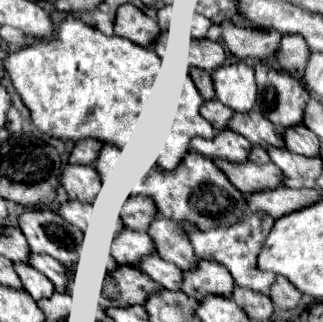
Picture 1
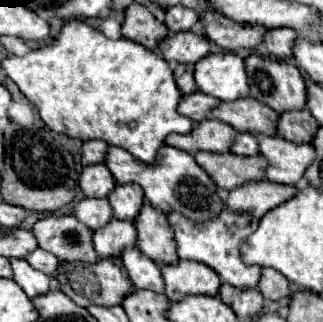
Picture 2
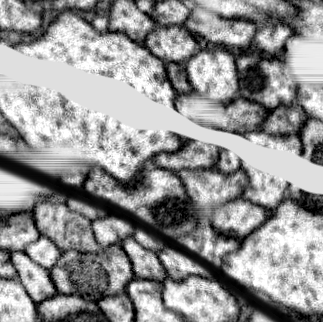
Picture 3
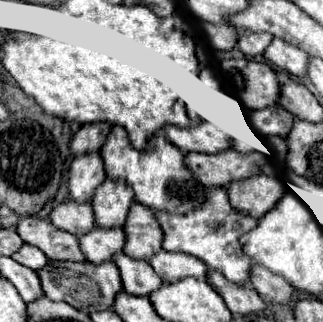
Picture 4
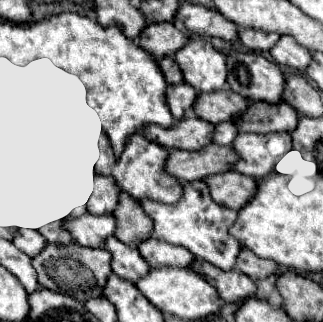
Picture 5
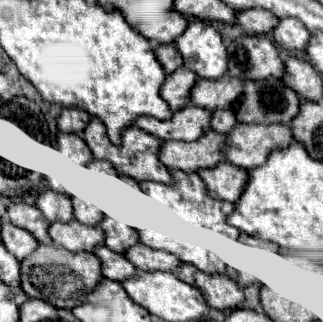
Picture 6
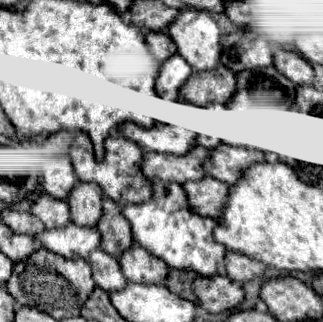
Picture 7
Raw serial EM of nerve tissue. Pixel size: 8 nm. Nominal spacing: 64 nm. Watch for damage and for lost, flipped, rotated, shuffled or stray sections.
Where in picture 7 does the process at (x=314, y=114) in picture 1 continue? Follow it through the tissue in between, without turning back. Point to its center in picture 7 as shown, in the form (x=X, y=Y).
(x=291, y=66)

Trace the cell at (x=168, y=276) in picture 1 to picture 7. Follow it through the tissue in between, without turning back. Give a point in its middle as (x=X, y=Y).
(x=106, y=271)

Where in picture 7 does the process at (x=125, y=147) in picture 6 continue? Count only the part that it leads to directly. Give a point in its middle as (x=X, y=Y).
(x=120, y=173)

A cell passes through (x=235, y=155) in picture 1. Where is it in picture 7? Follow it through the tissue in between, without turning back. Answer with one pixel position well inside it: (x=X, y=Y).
(x=176, y=138)

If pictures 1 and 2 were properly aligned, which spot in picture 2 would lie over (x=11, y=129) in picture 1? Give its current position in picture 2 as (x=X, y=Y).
(x=23, y=128)

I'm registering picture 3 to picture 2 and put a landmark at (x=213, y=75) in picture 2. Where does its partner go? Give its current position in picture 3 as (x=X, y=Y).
(x=210, y=80)

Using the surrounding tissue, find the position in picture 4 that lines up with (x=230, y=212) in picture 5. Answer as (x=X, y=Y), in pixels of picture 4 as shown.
(x=242, y=217)

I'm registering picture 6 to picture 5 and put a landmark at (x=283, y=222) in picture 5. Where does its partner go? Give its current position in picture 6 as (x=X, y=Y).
(x=287, y=214)

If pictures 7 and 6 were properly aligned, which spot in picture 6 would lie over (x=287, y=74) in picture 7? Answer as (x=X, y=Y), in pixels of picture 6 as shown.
(x=289, y=80)

